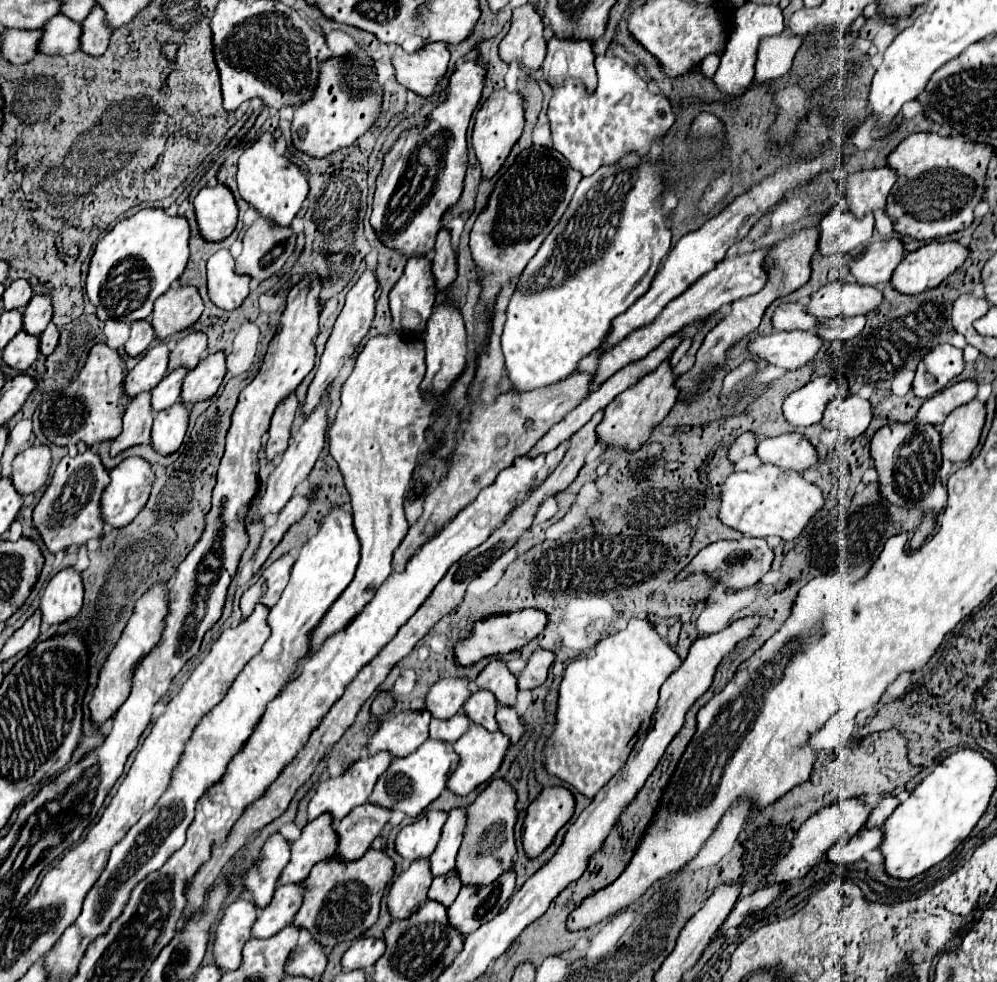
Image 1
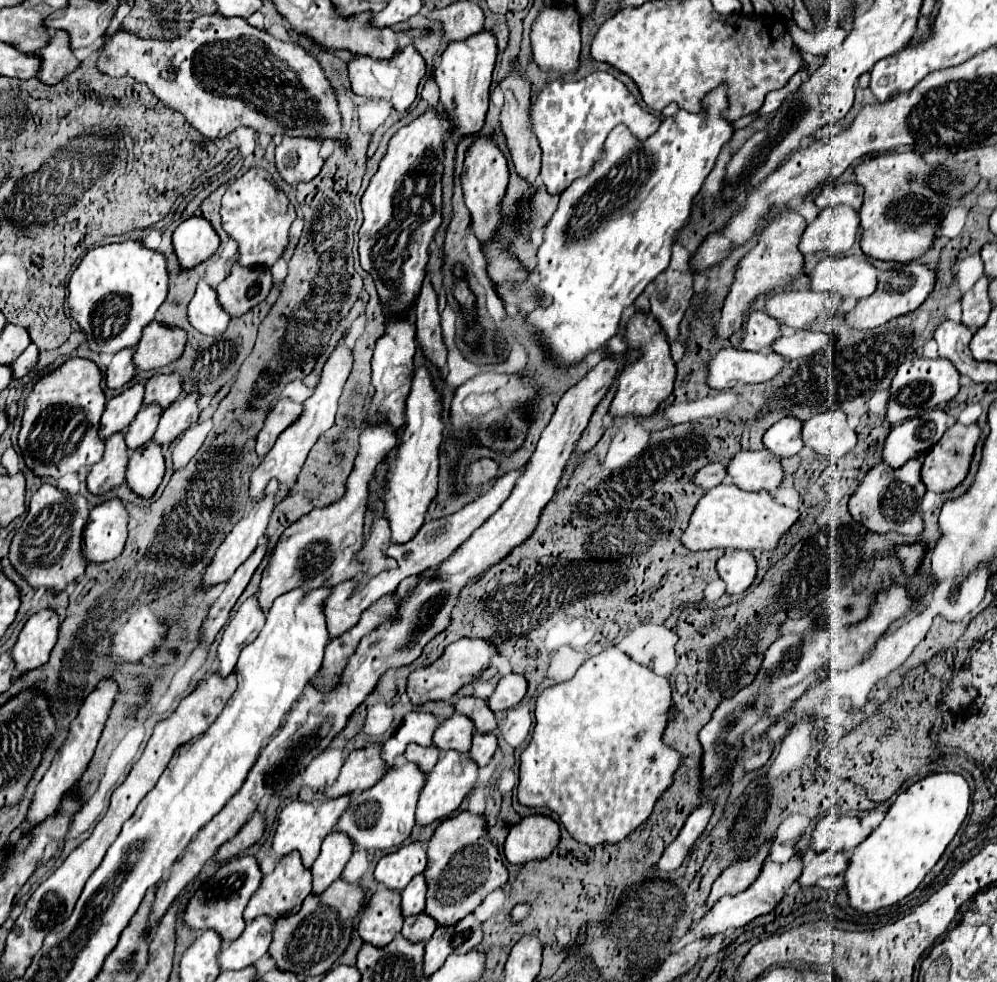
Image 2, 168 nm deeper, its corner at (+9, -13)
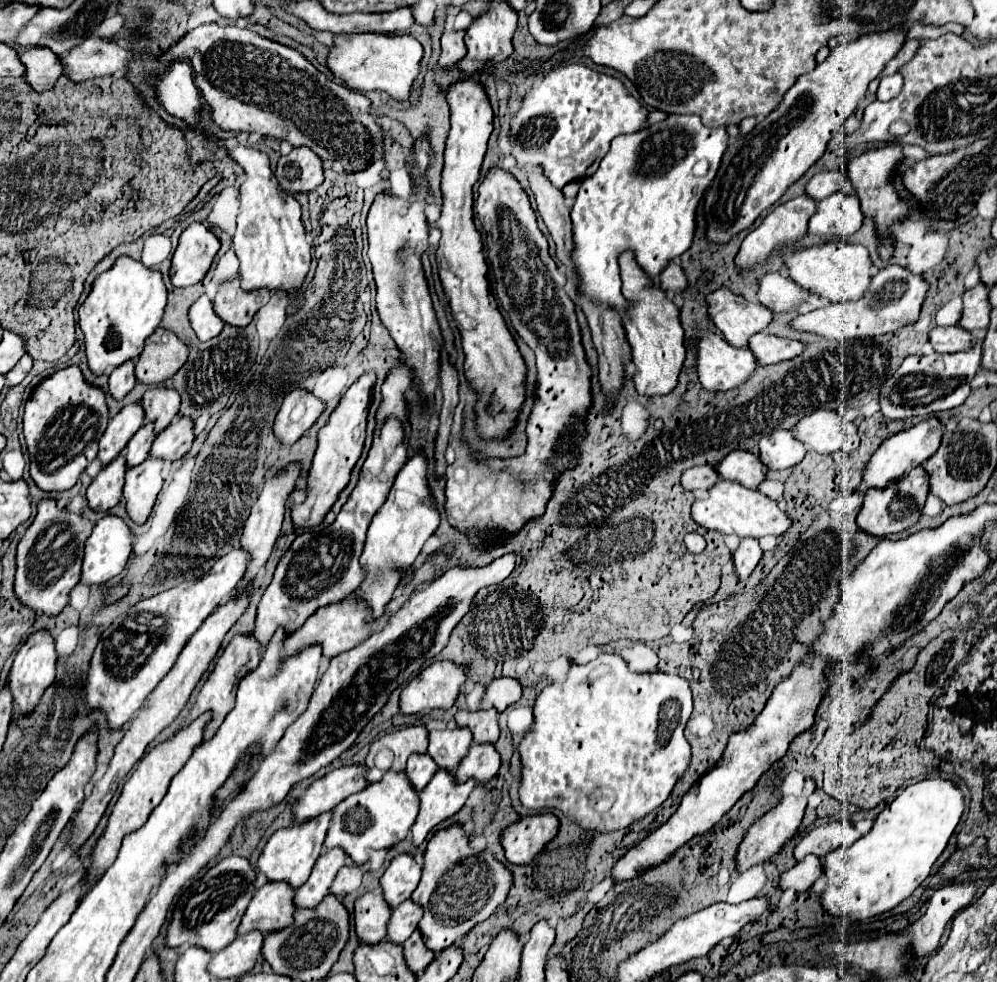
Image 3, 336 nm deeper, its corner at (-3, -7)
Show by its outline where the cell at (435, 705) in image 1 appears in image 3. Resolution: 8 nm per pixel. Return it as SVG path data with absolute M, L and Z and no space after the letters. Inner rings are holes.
M422 725L404 727L404 729L396 731L396 733L386 733L384 737L376 739L370 745L370 751L368 751L366 761L364 761L364 767L368 769L366 771L366 781L374 783L374 781L382 779L384 773L388 773L388 771L402 771L406 767L406 759L410 755L416 755L416 753L426 753L426 747L428 747L428 731Z

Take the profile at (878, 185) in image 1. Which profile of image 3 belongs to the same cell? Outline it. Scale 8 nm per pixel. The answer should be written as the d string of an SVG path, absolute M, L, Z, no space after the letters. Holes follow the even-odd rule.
M822 171L822 173L816 173L806 183L806 195L810 195L814 201L820 201L826 195L832 195L836 191L854 193L854 187L850 185L850 179L844 173L840 173L840 171Z

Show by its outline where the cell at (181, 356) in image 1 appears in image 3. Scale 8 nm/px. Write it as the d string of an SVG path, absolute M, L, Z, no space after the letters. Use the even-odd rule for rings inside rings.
M152 387L150 391L144 393L142 407L144 407L144 423L152 423L154 433L160 433L178 415L180 395L174 389Z

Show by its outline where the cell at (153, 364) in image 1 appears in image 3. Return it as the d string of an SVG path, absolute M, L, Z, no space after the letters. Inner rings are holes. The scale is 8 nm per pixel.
M140 403L126 405L114 419L110 419L108 429L104 431L100 439L100 449L96 459L102 467L106 467L120 451L126 447L126 443L132 439L132 435L144 425L144 409Z

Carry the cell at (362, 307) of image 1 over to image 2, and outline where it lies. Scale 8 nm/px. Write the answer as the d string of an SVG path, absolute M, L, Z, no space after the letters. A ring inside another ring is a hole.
M342 335L342 339L338 341L336 349L332 351L332 355L328 357L328 361L322 367L316 391L310 399L304 401L304 411L298 417L298 421L294 421L288 429L284 429L284 433L278 437L278 441L274 443L274 447L268 451L268 455L262 459L262 463L256 467L256 471L250 477L250 497L252 503L258 501L258 497L264 495L264 487L268 485L268 481L272 477L276 477L280 481L280 491L278 491L278 501L286 497L288 489L292 487L292 483L296 481L296 475L300 473L300 467L308 455L308 451L312 449L312 445L316 443L316 439L328 431L334 425L334 417L336 417L336 407L338 407L338 397L342 393L342 387L350 375L352 369L352 357L350 357L350 349L346 345L346 335Z

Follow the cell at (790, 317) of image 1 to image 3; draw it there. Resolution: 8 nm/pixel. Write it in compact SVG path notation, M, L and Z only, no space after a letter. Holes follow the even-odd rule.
M716 289L706 297L708 317L732 347L746 347L748 339L764 331L772 321L772 311L760 303L750 303L728 289Z

